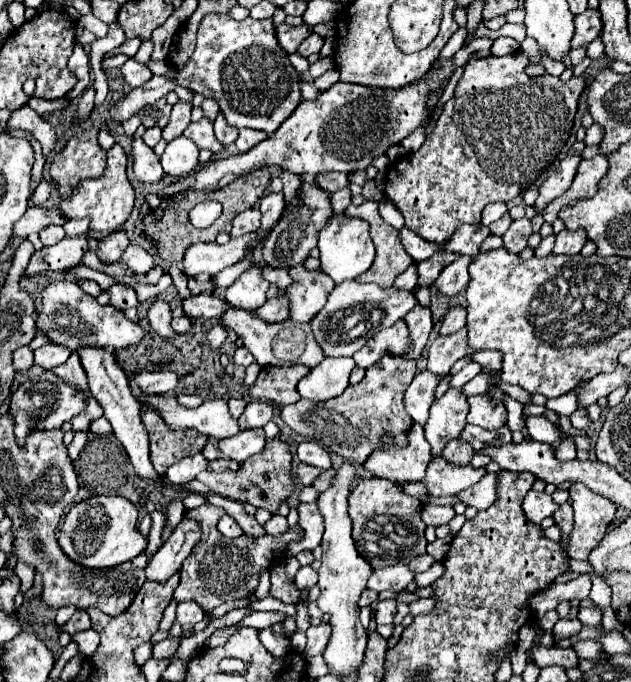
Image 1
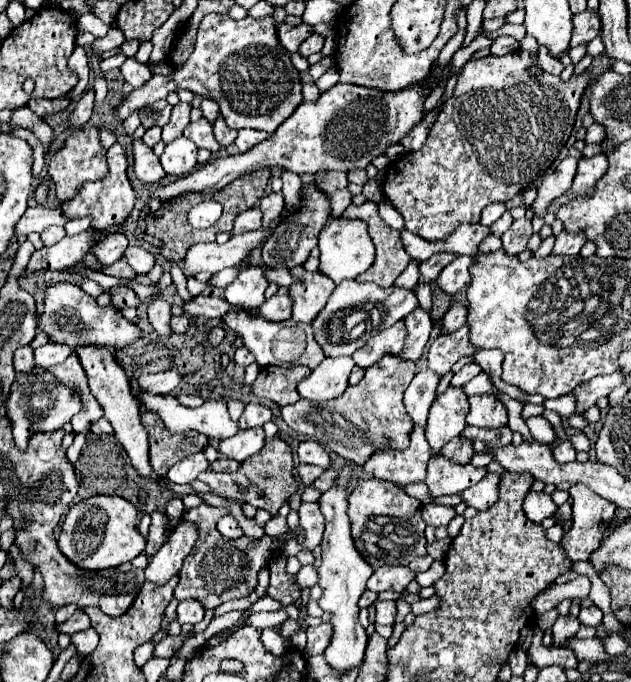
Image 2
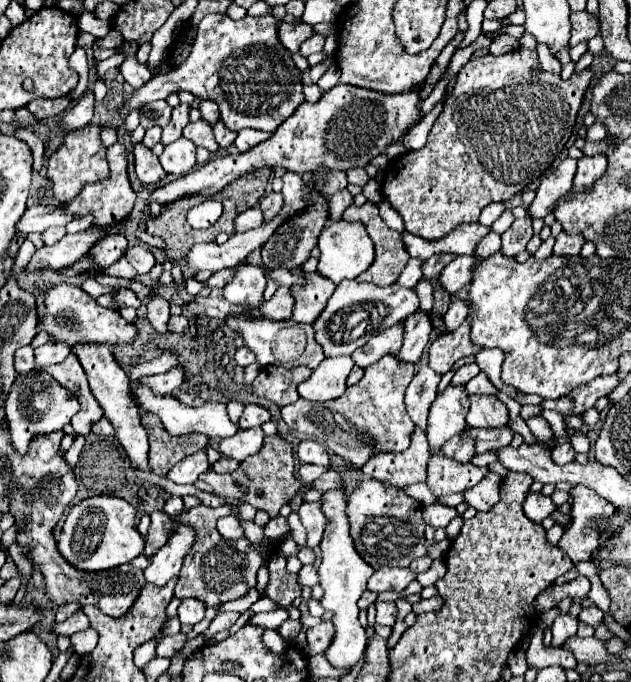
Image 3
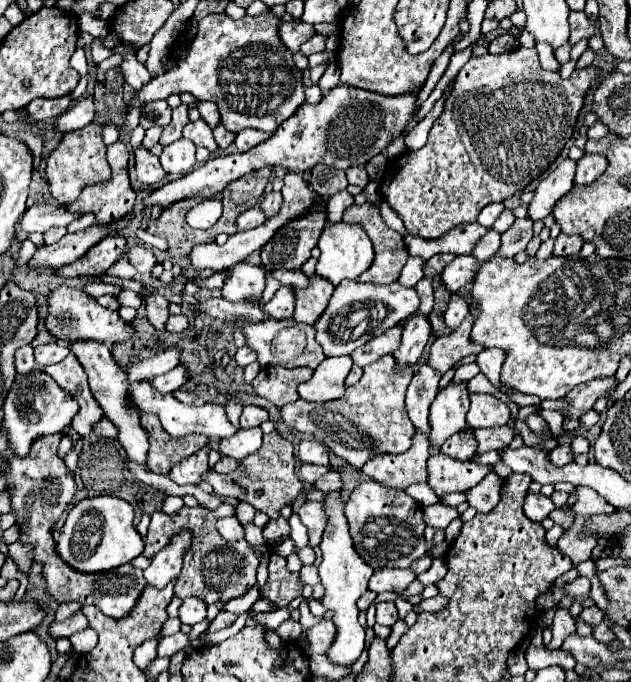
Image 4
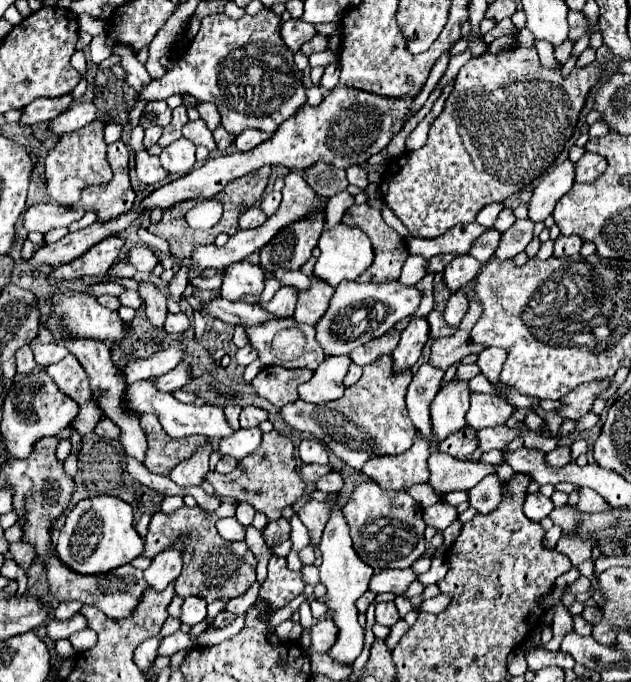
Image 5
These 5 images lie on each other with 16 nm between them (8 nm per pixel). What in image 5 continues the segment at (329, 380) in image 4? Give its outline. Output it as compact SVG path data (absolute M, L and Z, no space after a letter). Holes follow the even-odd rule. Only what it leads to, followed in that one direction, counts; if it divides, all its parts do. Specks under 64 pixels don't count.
M348 356L326 358L316 370L314 376L300 384L298 394L306 402L322 404L330 400L338 400L344 394L344 376L348 374L352 360Z

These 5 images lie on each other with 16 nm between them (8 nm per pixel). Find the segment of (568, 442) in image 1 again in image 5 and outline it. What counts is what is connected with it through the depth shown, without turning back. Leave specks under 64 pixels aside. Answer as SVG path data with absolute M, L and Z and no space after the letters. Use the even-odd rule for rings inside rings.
M558 446L554 452L546 454L546 460L552 466L564 466L564 464L568 464L572 460L572 452L570 452L568 446Z

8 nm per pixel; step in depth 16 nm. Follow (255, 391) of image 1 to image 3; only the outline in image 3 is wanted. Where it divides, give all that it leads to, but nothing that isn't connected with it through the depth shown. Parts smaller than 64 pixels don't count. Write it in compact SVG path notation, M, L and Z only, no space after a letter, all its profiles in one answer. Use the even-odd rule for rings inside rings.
M268 366L262 368L256 376L252 390L256 396L266 398L280 408L286 404L296 402L300 396L296 392L296 386L306 380L312 374L310 368L296 366L296 368L284 368L284 366Z

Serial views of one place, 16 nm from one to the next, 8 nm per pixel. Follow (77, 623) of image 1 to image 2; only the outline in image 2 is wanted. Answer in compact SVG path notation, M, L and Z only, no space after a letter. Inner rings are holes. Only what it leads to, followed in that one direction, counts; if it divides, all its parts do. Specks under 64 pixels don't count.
M76 610L70 620L66 620L64 624L58 624L56 628L58 628L58 632L76 634L76 632L82 632L82 630L90 628L90 618L88 618L88 614L84 610Z

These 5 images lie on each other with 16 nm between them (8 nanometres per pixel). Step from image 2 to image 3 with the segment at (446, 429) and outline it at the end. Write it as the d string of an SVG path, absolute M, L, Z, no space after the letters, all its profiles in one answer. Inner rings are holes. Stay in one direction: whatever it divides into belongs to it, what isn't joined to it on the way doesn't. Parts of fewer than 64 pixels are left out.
M448 386L442 394L436 396L426 428L426 438L434 452L440 452L446 440L466 428L466 414L468 394L464 392L464 386Z

